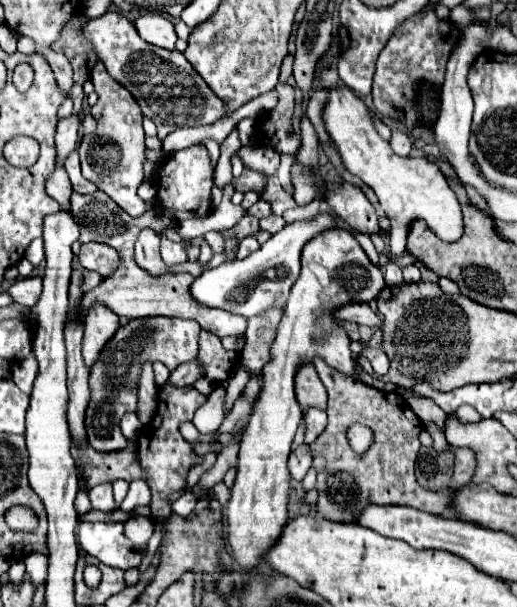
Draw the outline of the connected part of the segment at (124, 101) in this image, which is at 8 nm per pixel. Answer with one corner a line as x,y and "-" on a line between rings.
96,62
96,66
90,72
90,78
98,94
98,102
90,108
92,116
98,120
98,128
94,134
84,136
78,146
82,174
86,180
94,182
98,190
106,192
124,212
136,218
146,210
144,200
136,194
144,178
142,164
146,160
142,112
140,112
140,106
134,102
132,94
126,88
122,88
118,82
114,82
110,74
106,74
106,68
102,66
102,62

